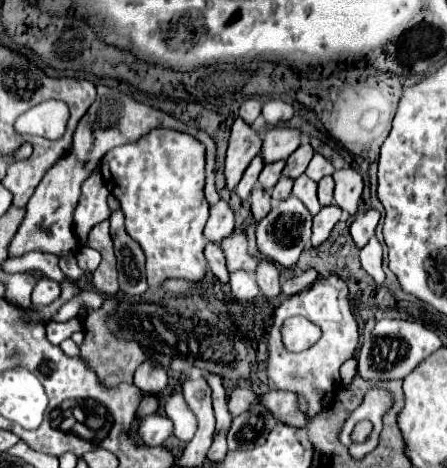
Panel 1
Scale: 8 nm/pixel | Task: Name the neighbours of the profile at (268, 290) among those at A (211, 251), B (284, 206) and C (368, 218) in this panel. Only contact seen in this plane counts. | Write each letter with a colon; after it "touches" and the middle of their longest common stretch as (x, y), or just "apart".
A: apart
B: touches (271, 261)
C: apart

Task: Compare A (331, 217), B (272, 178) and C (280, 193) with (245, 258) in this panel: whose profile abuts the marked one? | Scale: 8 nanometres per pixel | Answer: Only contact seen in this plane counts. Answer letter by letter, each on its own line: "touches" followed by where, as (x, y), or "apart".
A: apart
B: apart
C: apart

